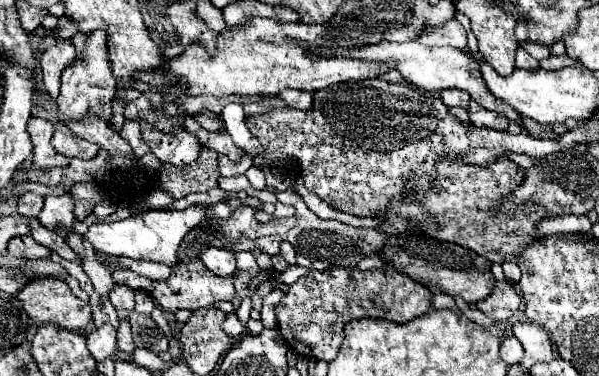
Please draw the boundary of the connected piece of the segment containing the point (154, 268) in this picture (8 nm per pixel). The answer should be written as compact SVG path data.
M107 256L109 262L113 262L115 266L123 266L123 268L131 268L133 272L141 274L141 276L147 276L151 280L167 280L169 274L171 274L171 268L169 266L163 266L163 264L155 264L155 262L137 262L137 260L131 260L131 258L111 258Z

